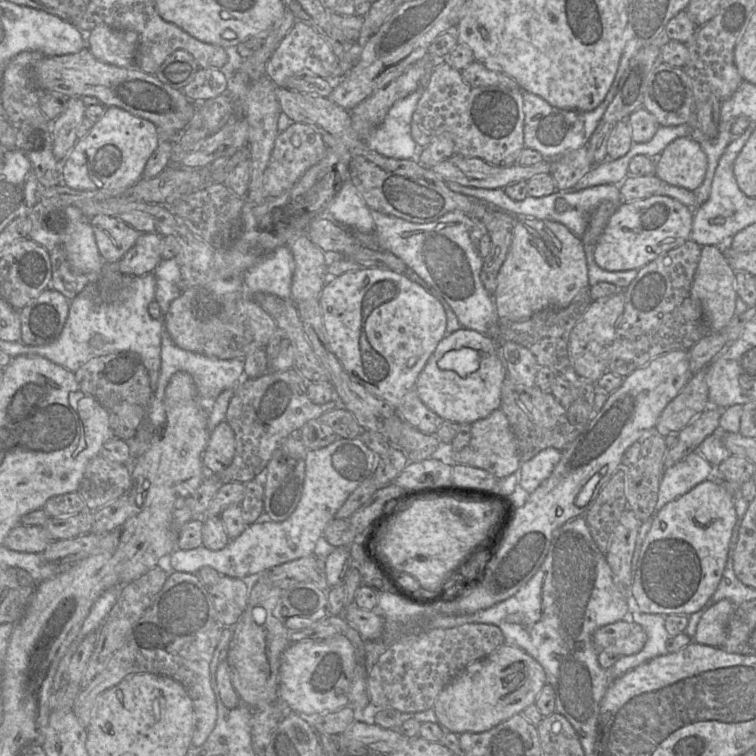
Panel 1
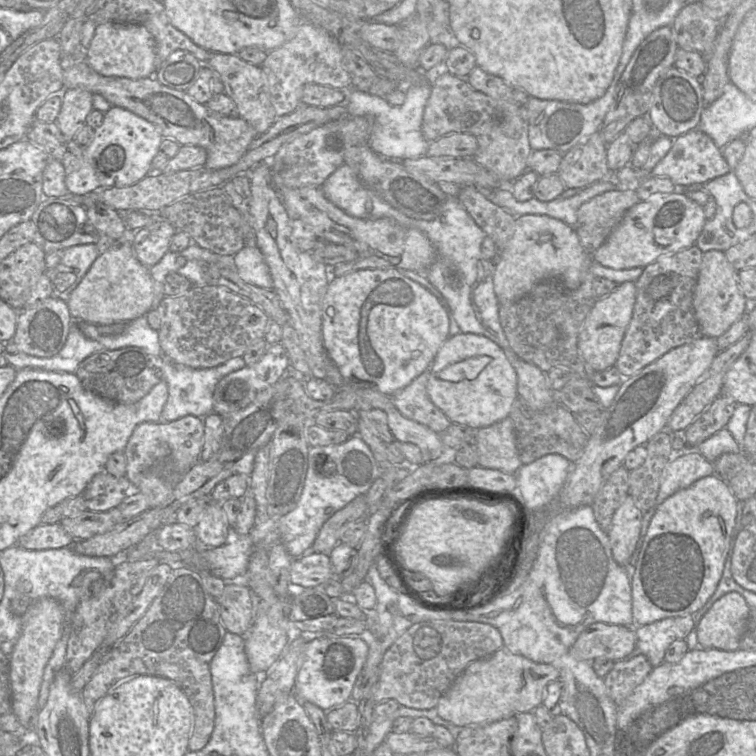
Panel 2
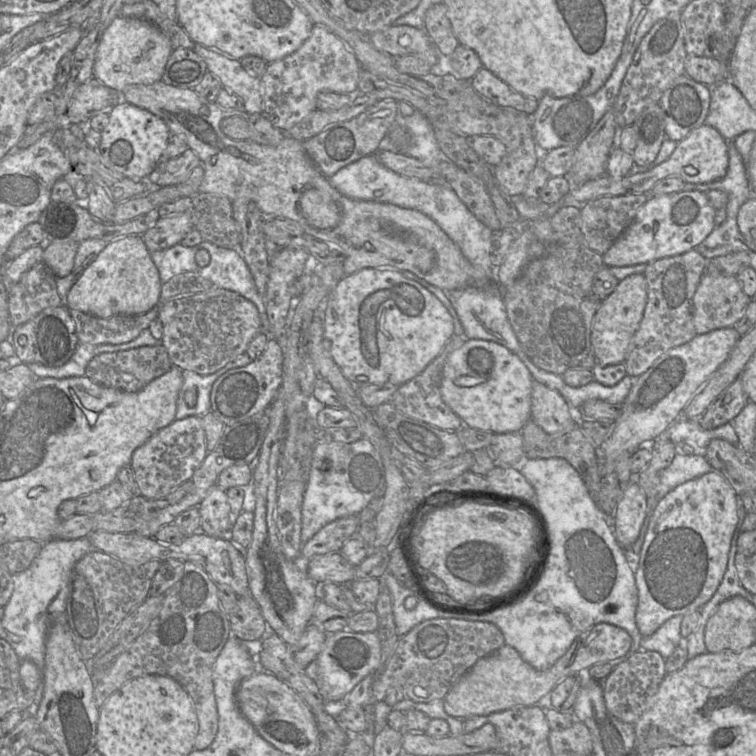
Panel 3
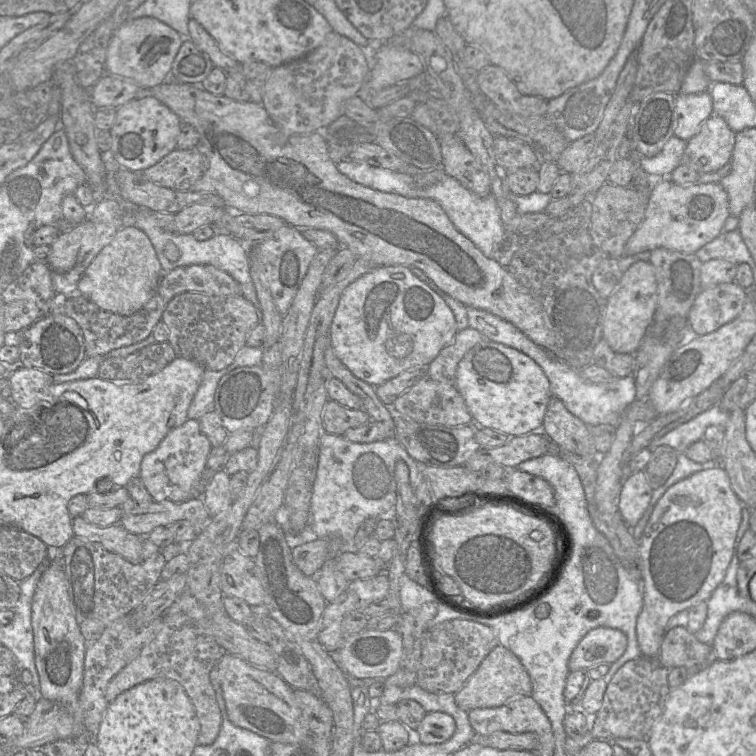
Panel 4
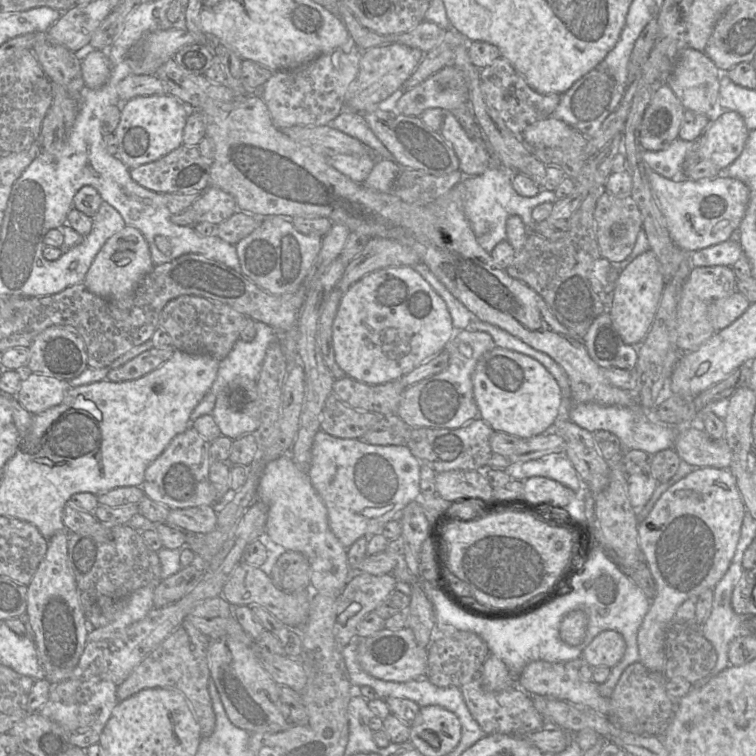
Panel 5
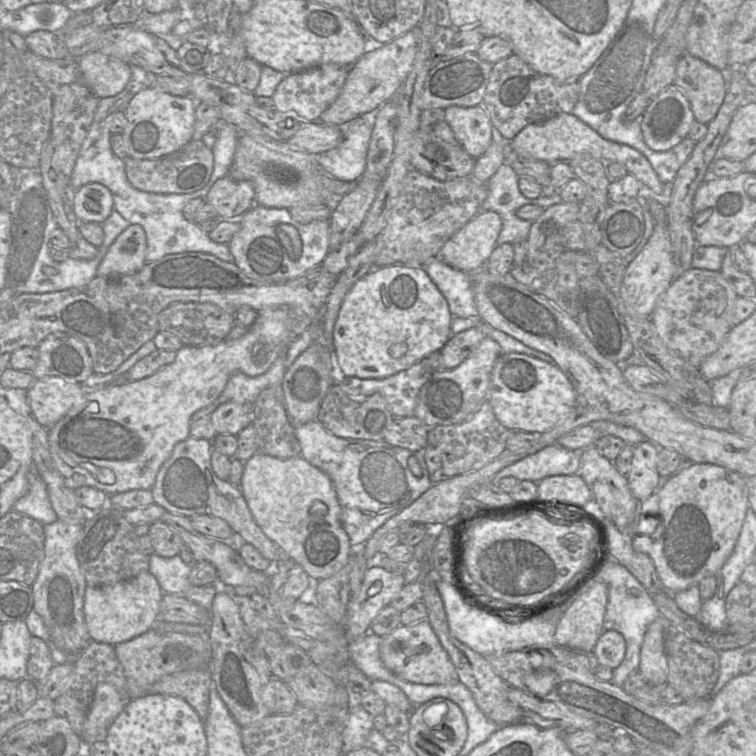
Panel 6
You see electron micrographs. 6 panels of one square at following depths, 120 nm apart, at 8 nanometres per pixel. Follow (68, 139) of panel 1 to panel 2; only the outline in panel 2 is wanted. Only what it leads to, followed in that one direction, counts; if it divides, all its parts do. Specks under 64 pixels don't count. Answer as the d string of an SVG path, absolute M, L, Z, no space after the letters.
M65 89L61 111L56 124L62 134L75 139L77 133L86 124L89 113L93 110L93 94L85 89Z

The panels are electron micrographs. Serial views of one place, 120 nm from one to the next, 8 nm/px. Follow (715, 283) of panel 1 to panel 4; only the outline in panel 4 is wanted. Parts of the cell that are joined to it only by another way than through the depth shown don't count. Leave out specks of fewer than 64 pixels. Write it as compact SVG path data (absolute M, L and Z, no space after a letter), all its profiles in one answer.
M735 281L702 289L688 313L688 338L711 333L736 318L747 290Z

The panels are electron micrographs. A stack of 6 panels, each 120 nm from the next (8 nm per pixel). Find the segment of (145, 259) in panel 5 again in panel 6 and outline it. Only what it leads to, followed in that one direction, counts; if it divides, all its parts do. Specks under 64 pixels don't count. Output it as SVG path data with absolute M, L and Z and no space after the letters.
M131 224L113 242L97 268L97 276L117 278L140 271L146 264L146 234L142 226Z

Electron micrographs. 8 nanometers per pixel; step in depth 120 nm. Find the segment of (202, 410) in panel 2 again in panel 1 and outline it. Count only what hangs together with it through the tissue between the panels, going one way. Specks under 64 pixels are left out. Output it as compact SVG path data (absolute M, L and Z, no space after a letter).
M164 327L161 342L160 374L157 389L155 391L155 398L154 400L150 400L149 408L147 410L147 423L153 428L153 431L157 431L164 425L166 420L164 406L164 394L166 387L171 377L176 372L184 371L193 377L197 396L203 407L208 412L208 428L212 431L219 423L226 420L226 412L228 410L229 403L234 396L234 387L244 377L244 366L244 358L219 359L184 350L173 342Z

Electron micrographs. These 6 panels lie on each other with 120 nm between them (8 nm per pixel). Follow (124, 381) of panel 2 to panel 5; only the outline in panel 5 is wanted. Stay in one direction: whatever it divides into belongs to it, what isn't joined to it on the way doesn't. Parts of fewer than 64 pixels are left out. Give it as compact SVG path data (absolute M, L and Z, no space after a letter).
M173 345L161 348L152 347L122 366L111 370L107 374L106 379L113 382L138 379L169 360L173 355L174 350Z

